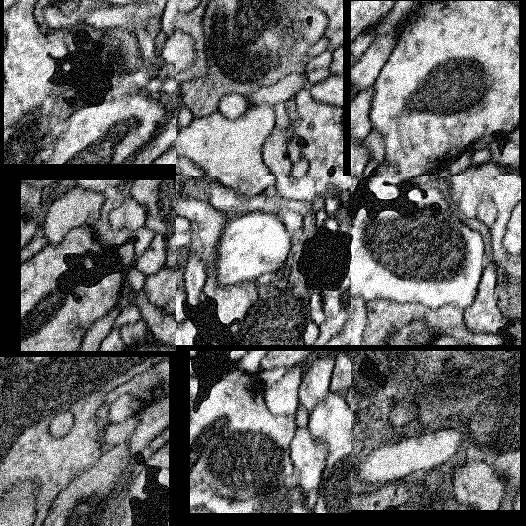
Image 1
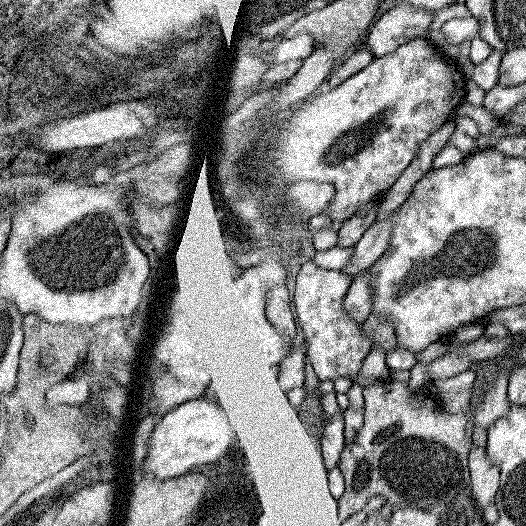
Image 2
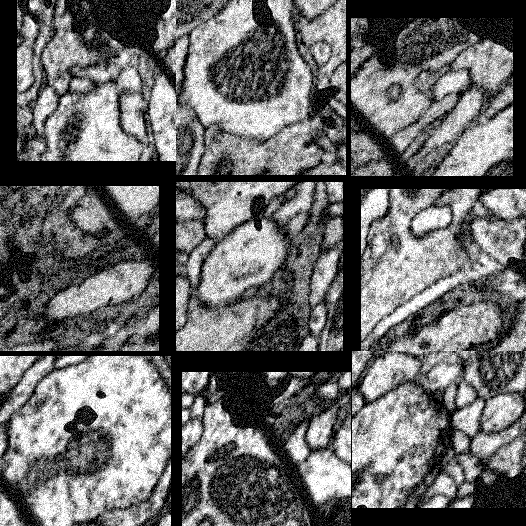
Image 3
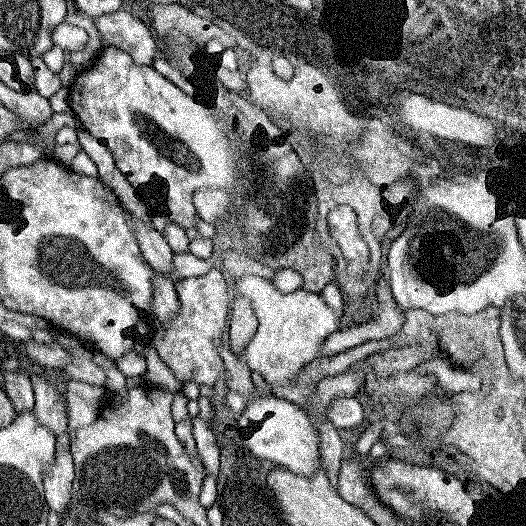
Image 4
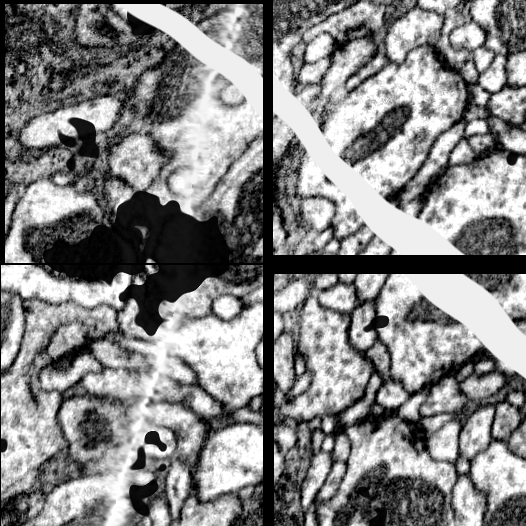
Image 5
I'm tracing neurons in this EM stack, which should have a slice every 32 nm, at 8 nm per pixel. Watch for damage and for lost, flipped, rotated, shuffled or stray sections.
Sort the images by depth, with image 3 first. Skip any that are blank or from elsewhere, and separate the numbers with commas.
3, 2, 4, 5, 1

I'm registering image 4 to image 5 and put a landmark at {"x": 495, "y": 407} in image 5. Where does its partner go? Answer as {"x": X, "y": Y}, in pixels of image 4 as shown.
{"x": 29, "y": 375}

